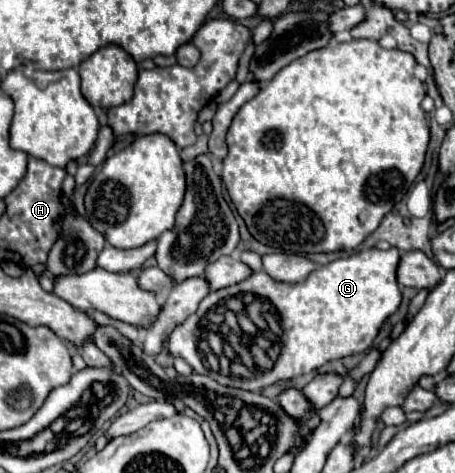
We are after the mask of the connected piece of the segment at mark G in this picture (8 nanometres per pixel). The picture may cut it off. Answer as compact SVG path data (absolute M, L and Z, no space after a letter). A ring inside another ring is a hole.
M361 250L347 258L337 258L317 270L313 270L305 282L291 284L291 282L279 282L273 280L267 272L253 272L247 280L209 292L197 312L193 312L185 322L177 324L175 330L169 334L165 348L173 356L181 356L197 374L205 374L215 378L219 384L233 386L239 390L257 392L273 384L285 384L291 382L297 376L309 374L317 368L321 368L325 362L339 360L353 354L363 354L375 340L381 324L397 310L401 304L401 292L397 286L397 262L399 262L399 250ZM241 290L253 290L255 296L269 300L277 314L279 314L279 326L281 326L281 338L279 336L261 336L255 334L255 344L249 344L251 352L255 354L255 360L251 360L251 368L247 376L223 376L213 374L211 370L205 370L203 359L198 351L197 331L200 320L213 307L229 294L237 296Z

